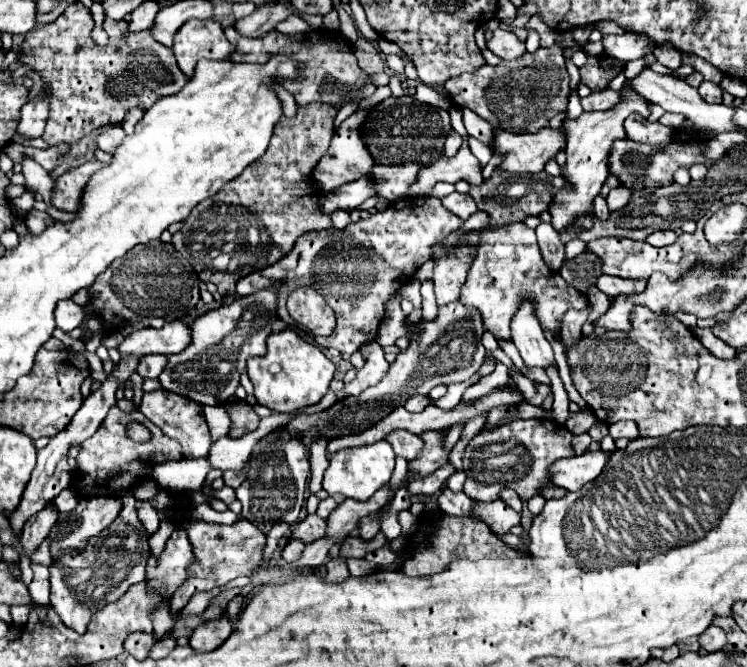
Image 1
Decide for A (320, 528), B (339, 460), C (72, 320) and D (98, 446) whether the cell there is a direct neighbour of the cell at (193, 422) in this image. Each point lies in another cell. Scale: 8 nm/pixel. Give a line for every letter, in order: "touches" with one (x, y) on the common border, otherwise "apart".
A: apart
B: apart
C: apart
D: touches (162, 432)

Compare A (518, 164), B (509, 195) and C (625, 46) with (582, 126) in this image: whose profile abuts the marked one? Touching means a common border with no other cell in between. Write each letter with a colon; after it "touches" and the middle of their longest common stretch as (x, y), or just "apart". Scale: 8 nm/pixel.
A: touches (564, 141)
B: touches (554, 192)
C: apart

